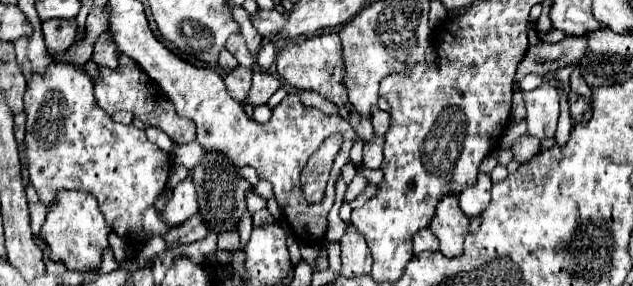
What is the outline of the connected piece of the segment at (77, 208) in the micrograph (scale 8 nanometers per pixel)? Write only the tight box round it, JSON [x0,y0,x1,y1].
[41,190,111,270]

